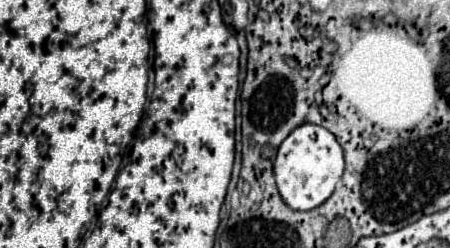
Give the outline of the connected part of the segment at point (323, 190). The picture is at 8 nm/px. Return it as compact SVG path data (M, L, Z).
M300 124L280 144L274 160L274 174L280 196L292 210L312 210L334 192L336 182L344 172L342 146L336 136L318 124Z

